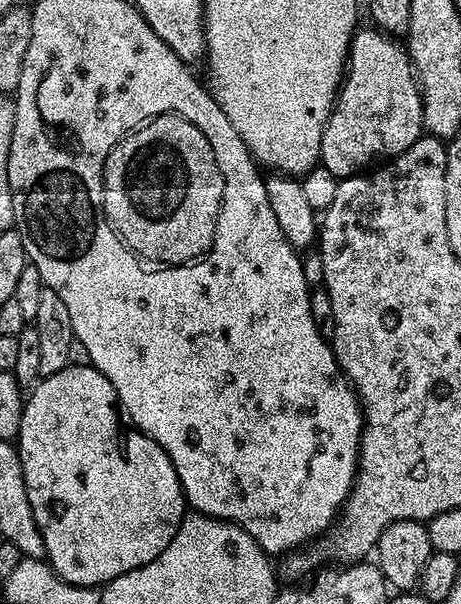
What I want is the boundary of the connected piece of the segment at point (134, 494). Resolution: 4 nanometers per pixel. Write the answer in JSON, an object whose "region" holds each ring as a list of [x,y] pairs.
{"region":[[[72,364],[57,370],[57,374],[42,377],[30,389],[21,414],[21,430],[17,437],[19,461],[21,470],[25,474],[25,490],[29,498],[29,506],[33,510],[33,518],[37,522],[37,526],[41,530],[41,538],[45,542],[47,551],[45,560],[61,579],[81,587],[99,588],[121,574],[129,574],[129,570],[137,570],[141,566],[145,566],[145,562],[153,562],[161,554],[161,550],[165,550],[165,546],[169,546],[169,542],[173,542],[173,534],[177,534],[185,515],[183,487],[177,478],[177,470],[173,466],[169,454],[165,454],[165,450],[161,450],[161,446],[157,446],[157,442],[153,442],[153,438],[142,434],[135,434],[132,440],[119,440],[121,409],[118,402],[117,394],[113,390],[109,378],[105,378],[105,374],[101,374],[90,364],[85,366]]]}

